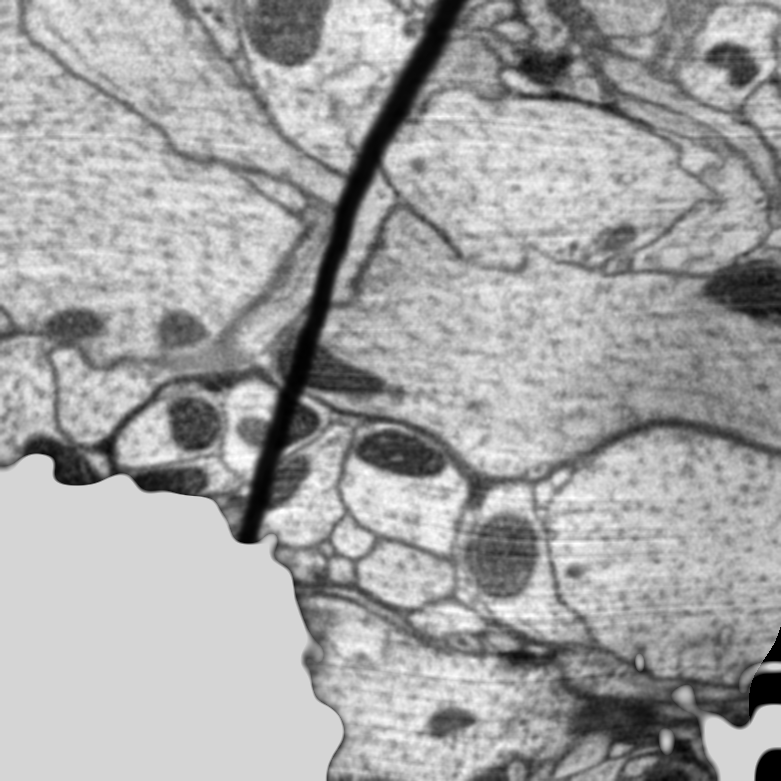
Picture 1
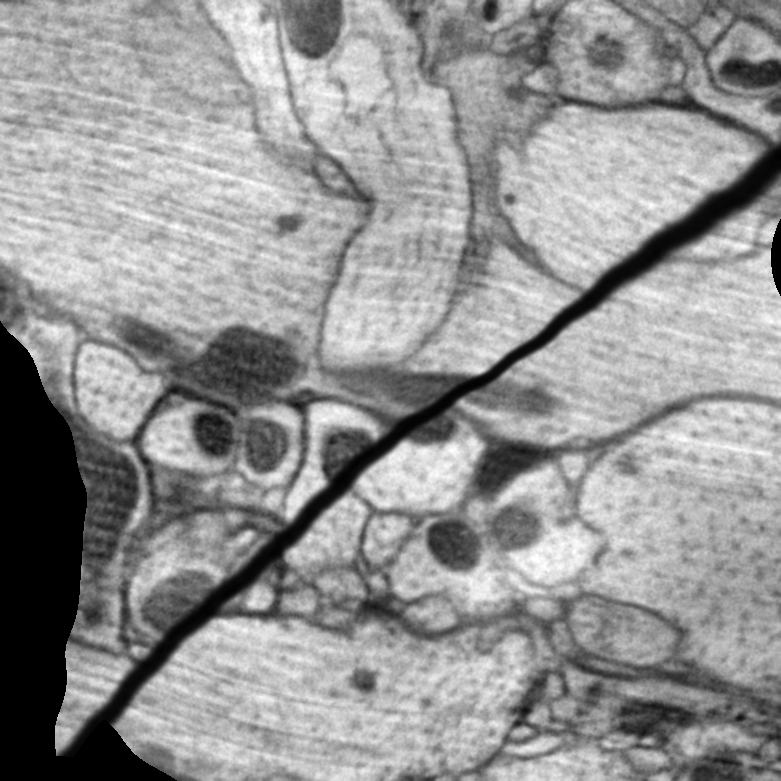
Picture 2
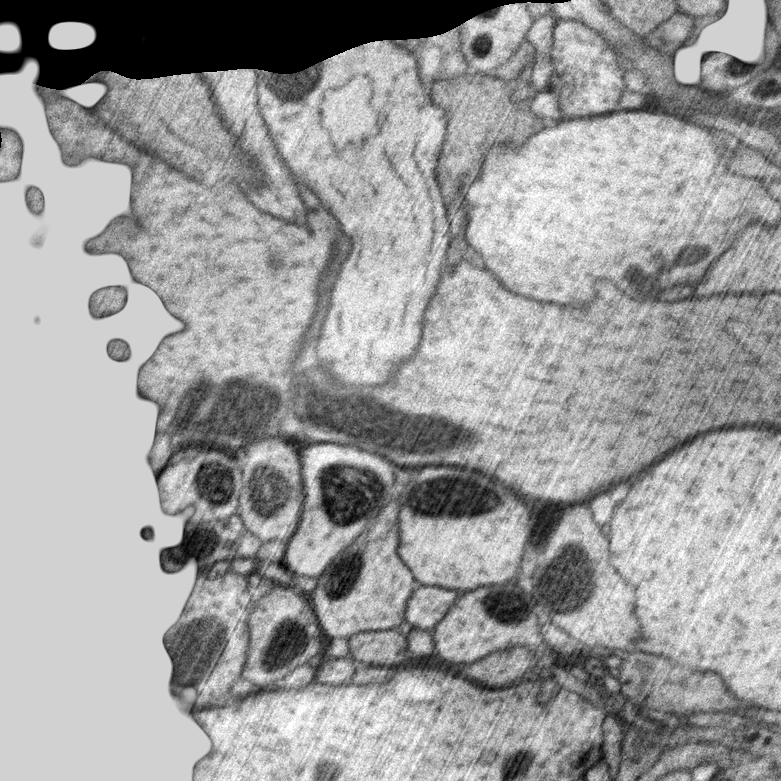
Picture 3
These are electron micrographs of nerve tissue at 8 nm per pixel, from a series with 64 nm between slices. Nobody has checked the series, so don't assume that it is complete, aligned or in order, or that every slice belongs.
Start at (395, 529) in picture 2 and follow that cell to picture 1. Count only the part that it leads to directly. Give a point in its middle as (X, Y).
(351, 539)

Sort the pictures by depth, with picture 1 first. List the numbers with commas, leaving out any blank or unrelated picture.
1, 3, 2

